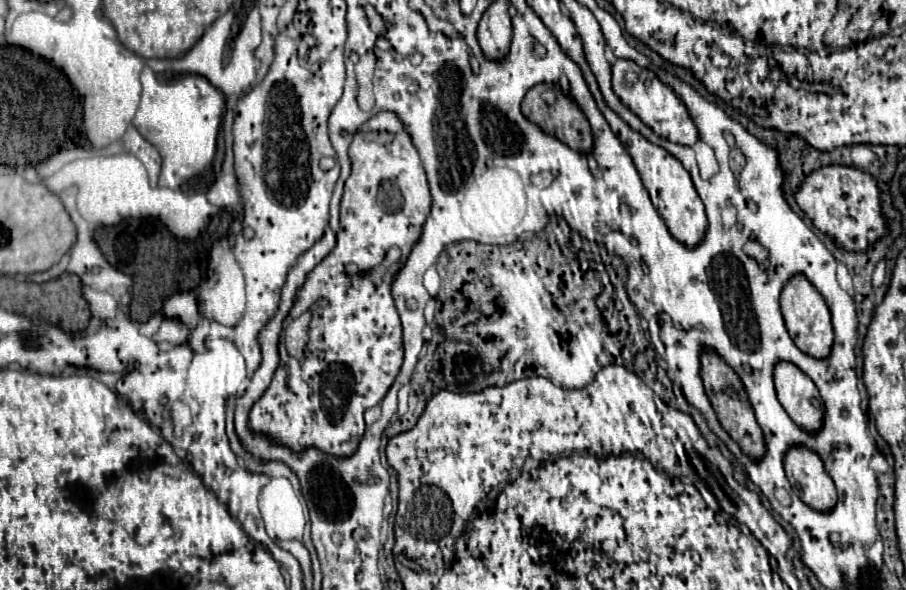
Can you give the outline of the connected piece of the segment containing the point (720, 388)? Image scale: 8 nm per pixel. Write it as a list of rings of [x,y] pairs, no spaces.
[[[706,353],[702,357],[702,379],[704,379],[704,387],[706,387],[706,395],[718,415],[718,421],[722,423],[722,427],[728,431],[728,435],[738,443],[738,447],[752,459],[752,461],[760,461],[766,453],[766,445],[764,445],[764,435],[760,425],[756,423],[756,417],[752,413],[752,405],[748,403],[744,385],[740,381],[740,377],[716,355],[716,353]]]

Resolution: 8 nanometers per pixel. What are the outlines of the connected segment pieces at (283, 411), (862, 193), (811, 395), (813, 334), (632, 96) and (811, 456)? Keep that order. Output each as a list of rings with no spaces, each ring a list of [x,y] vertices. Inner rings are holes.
[[[378,113],[368,119],[354,135],[350,145],[352,173],[346,179],[342,203],[340,203],[340,231],[334,251],[308,275],[302,289],[312,289],[316,301],[324,299],[326,305],[316,309],[310,321],[310,339],[306,345],[306,359],[296,361],[284,349],[284,337],[280,337],[280,365],[274,379],[260,401],[254,403],[248,419],[248,427],[254,433],[266,435],[270,441],[300,453],[316,447],[322,453],[336,457],[350,457],[364,435],[364,411],[378,405],[388,393],[402,367],[402,325],[394,299],[390,295],[390,279],[376,285],[370,279],[370,271],[384,261],[386,251],[396,245],[404,253],[410,253],[422,235],[422,225],[430,213],[430,189],[418,151],[410,141],[402,121],[394,113]]]
[[[826,165],[816,169],[816,173],[808,173],[794,193],[794,199],[814,227],[832,237],[844,251],[866,251],[880,237],[888,235],[890,223],[882,215],[878,181],[856,167]]]
[[[778,363],[774,369],[778,401],[790,419],[808,433],[816,433],[824,419],[824,401],[814,381],[792,363]]]
[[[794,277],[786,283],[782,295],[780,295],[780,307],[782,315],[786,321],[786,329],[796,343],[796,347],[816,359],[824,359],[830,355],[832,343],[834,343],[834,333],[832,333],[832,323],[830,323],[830,309],[824,301],[824,297],[814,289],[814,285],[806,277]]]
[[[616,59],[616,63],[612,65],[612,89],[620,97],[620,101],[632,113],[636,113],[656,135],[660,135],[660,137],[664,137],[664,139],[668,139],[672,143],[680,143],[680,145],[694,145],[698,141],[698,131],[696,131],[684,103],[652,71],[638,67],[634,61]],[[626,71],[636,71],[638,73],[638,83],[636,85],[632,85],[632,87],[624,85],[624,73]]]
[[[792,447],[786,455],[784,469],[794,493],[808,507],[820,513],[834,509],[838,501],[834,481],[828,477],[822,459],[814,451],[806,447]]]

